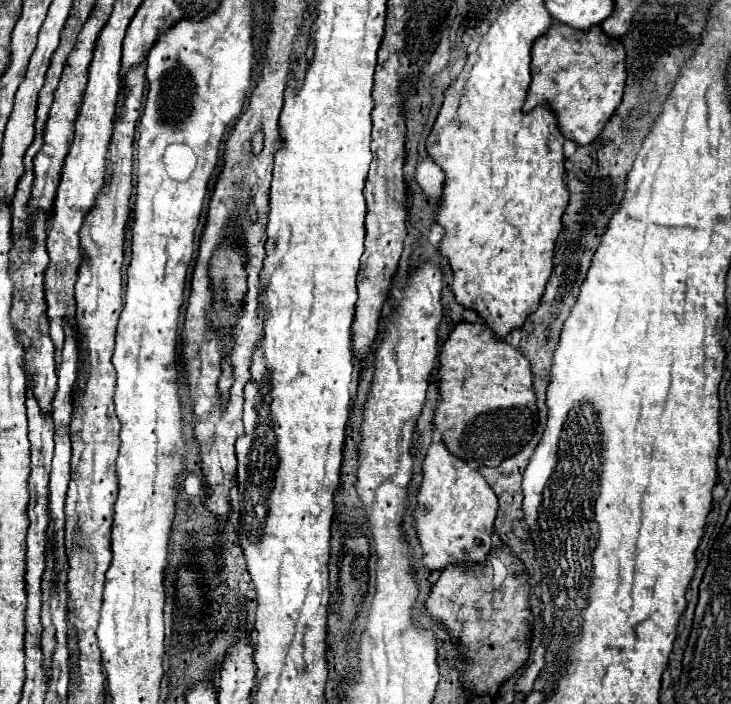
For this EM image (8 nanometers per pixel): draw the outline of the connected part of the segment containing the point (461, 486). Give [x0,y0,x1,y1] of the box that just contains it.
[413,442,499,572]

